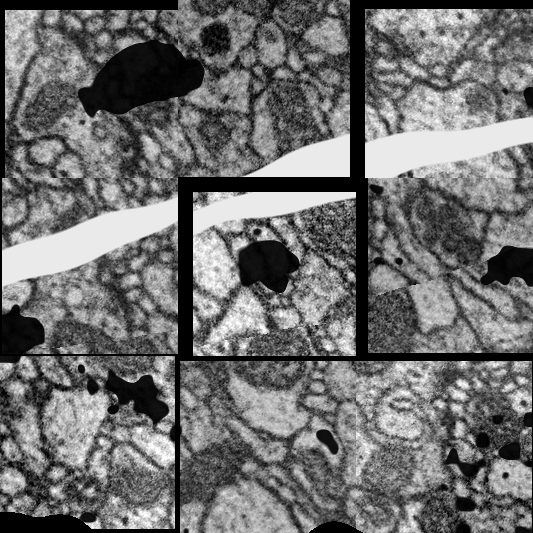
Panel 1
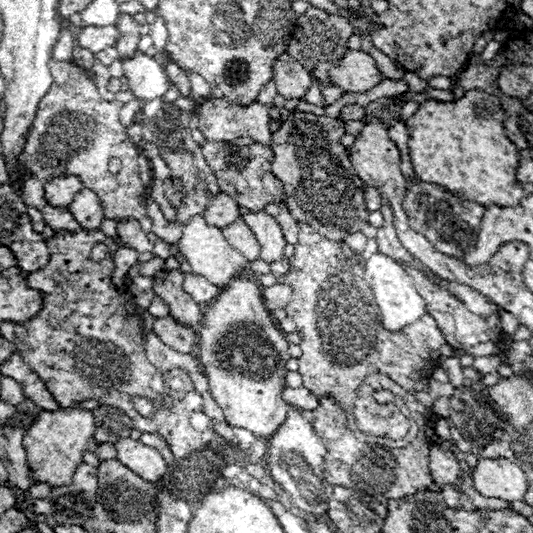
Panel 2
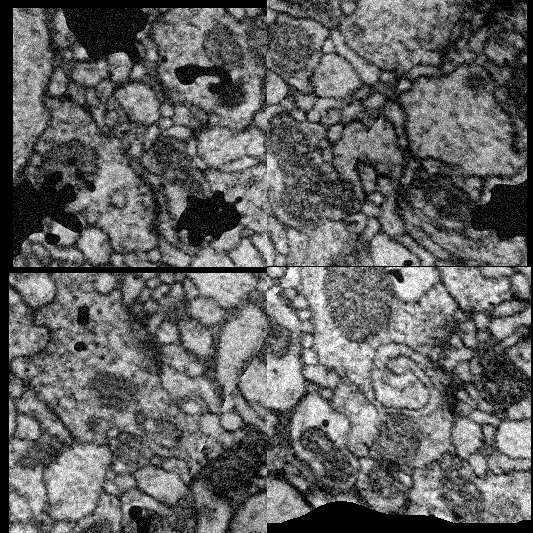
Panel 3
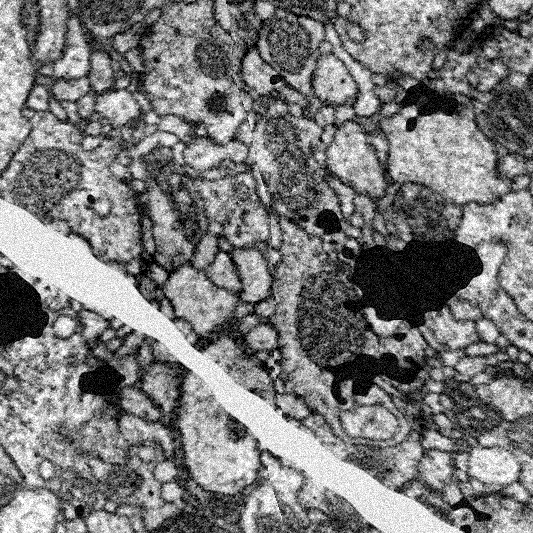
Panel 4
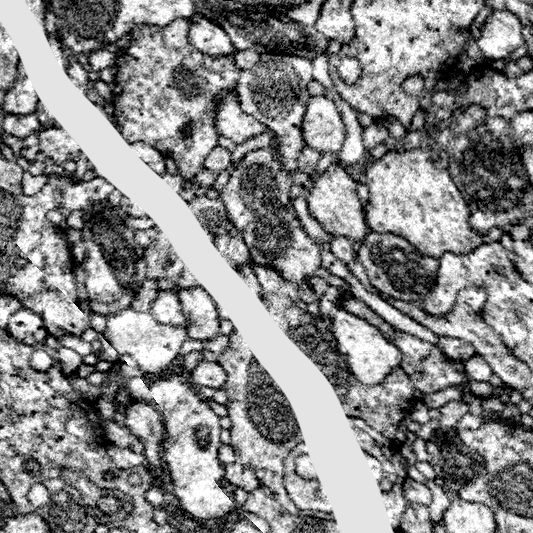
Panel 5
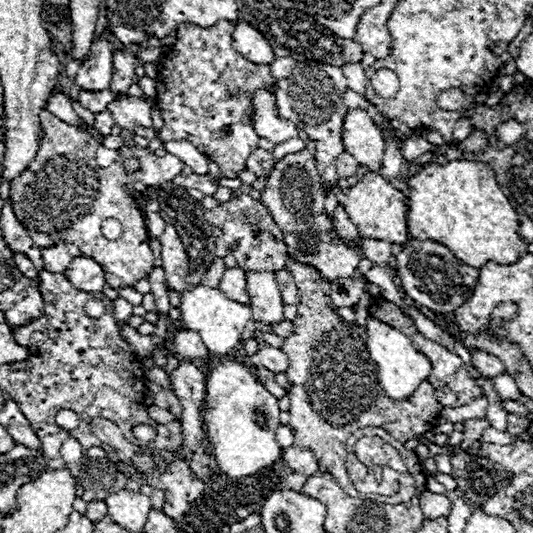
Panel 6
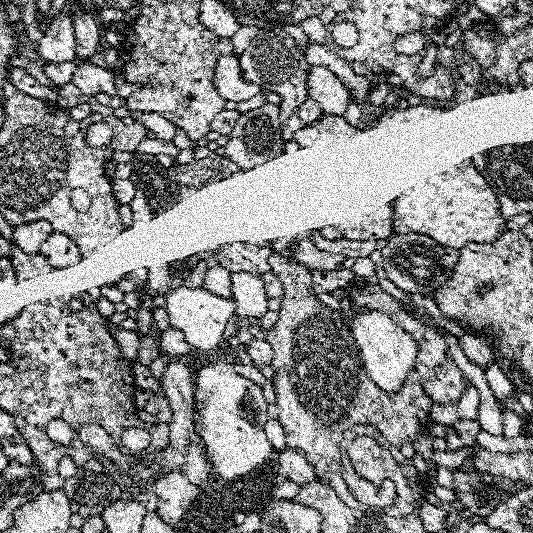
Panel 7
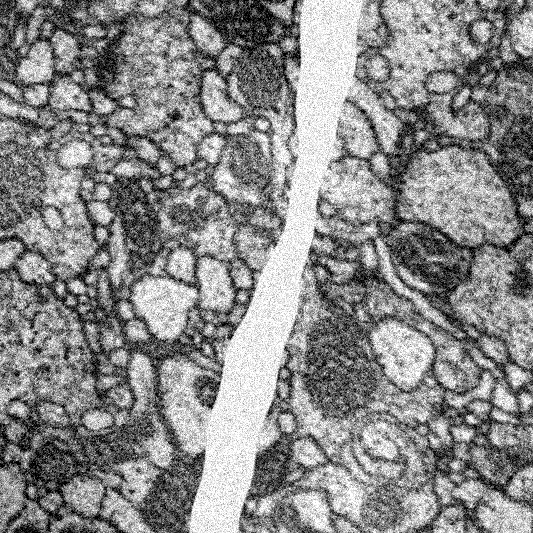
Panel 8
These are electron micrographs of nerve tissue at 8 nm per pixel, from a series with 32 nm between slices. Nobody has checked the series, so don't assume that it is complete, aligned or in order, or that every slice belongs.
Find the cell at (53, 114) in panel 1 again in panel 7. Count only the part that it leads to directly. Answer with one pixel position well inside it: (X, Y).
(30, 174)

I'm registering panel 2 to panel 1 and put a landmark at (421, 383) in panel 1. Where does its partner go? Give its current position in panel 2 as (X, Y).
(401, 374)

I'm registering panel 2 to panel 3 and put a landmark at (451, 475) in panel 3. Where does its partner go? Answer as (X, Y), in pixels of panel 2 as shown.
(424, 508)

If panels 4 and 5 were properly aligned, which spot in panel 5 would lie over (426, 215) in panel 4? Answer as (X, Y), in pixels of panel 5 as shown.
(404, 264)

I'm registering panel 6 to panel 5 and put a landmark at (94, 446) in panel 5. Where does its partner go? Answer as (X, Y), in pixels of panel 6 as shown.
(132, 401)

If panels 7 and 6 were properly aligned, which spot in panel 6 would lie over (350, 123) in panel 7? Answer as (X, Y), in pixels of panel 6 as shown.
(388, 183)

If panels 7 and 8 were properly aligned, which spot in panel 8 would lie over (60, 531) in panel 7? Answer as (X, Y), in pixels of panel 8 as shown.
(18, 504)

